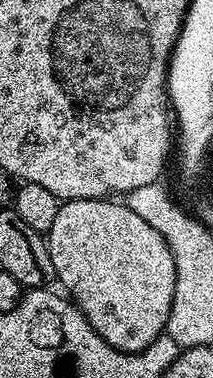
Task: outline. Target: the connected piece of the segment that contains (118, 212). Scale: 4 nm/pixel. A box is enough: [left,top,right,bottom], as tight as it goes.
[48,198,177,354]

